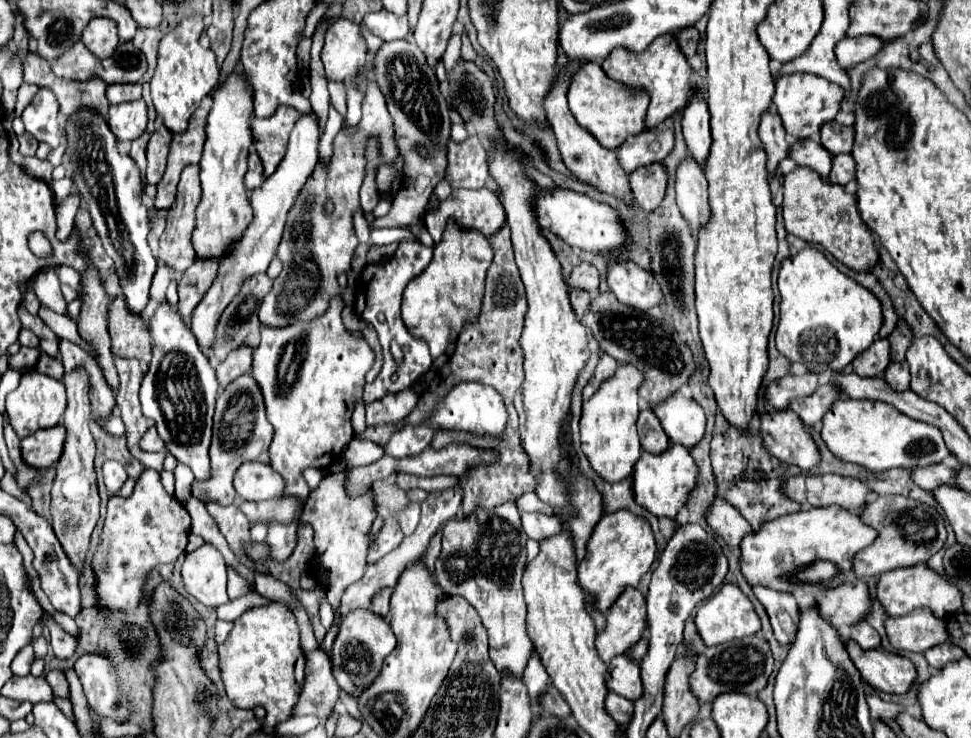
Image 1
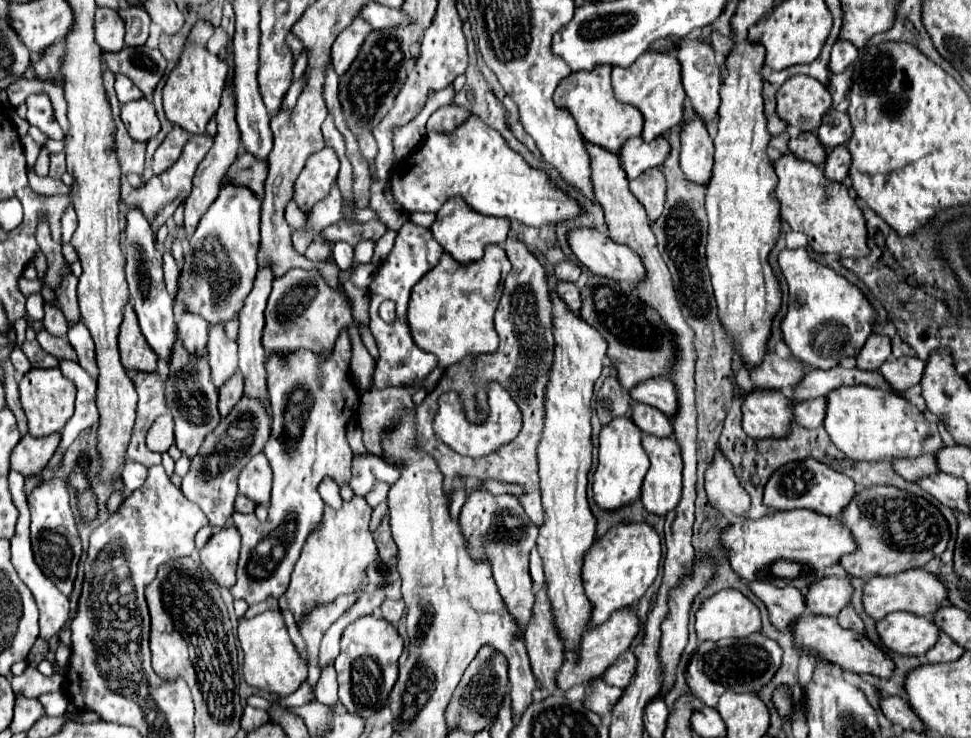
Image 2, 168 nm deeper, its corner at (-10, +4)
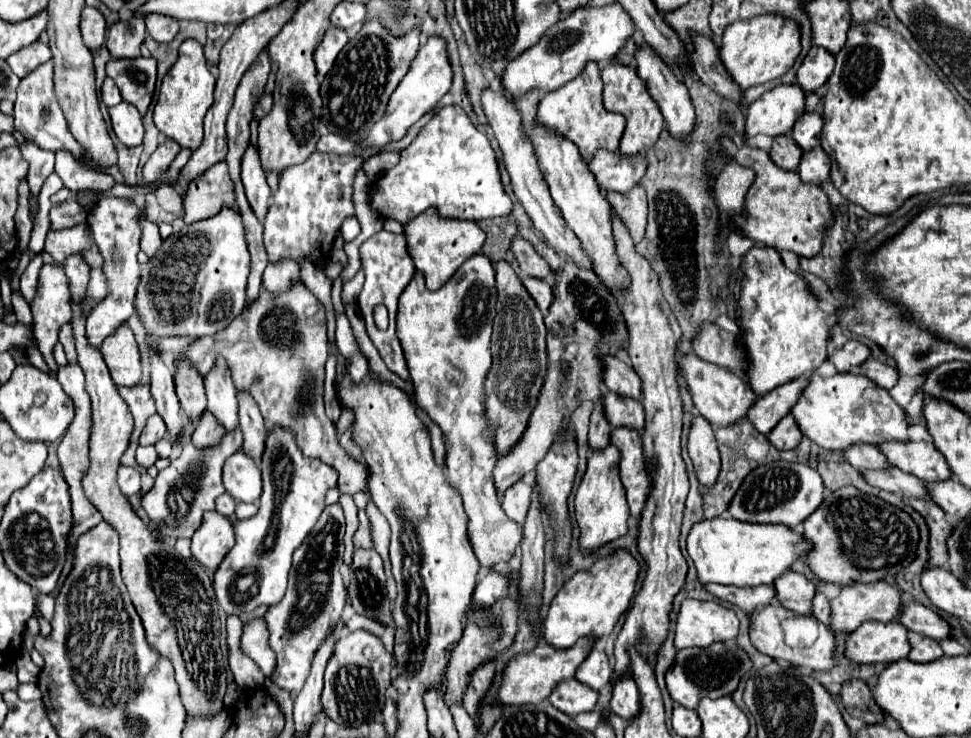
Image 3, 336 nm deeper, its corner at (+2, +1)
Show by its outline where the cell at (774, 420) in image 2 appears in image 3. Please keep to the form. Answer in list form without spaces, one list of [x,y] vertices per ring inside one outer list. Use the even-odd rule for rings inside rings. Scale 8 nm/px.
[[[685,354],[683,358],[677,360],[677,364],[679,364],[679,374],[687,382],[693,404],[697,406],[699,414],[713,424],[713,428],[735,424],[741,416],[747,414],[749,404],[755,402],[755,394],[749,388],[749,384],[733,370],[725,370],[725,368],[715,366],[711,362],[703,362],[695,354]]]

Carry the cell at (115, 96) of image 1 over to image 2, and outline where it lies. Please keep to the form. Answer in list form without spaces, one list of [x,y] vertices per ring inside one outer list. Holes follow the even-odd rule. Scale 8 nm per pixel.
[[[117,75],[117,81],[115,81],[115,93],[117,93],[117,99],[119,103],[129,103],[129,101],[135,101],[135,99],[143,99],[143,93],[137,85],[133,85],[125,75]]]

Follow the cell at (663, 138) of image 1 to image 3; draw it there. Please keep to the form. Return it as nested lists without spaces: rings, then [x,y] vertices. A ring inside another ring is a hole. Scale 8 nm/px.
[[[597,150],[589,160],[589,170],[603,192],[629,192],[645,174],[643,156],[621,156],[619,152]]]

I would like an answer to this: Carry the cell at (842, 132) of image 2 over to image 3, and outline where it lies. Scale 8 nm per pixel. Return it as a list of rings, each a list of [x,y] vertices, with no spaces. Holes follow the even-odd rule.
[[[803,112],[801,118],[797,118],[791,136],[793,140],[801,146],[801,150],[811,150],[819,144],[819,134],[821,134],[823,118],[815,112]]]

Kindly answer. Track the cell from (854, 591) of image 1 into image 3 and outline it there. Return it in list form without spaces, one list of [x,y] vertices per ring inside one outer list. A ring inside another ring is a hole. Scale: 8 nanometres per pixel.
[[[785,572],[775,582],[775,598],[787,610],[795,614],[811,614],[811,602],[815,594],[815,586],[797,572]]]

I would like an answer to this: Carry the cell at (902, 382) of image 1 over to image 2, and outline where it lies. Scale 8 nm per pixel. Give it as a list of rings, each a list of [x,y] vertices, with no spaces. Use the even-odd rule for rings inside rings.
[[[899,357],[889,359],[879,367],[879,373],[885,377],[885,381],[895,391],[907,391],[909,387],[917,385],[921,381],[925,363],[919,357]]]

